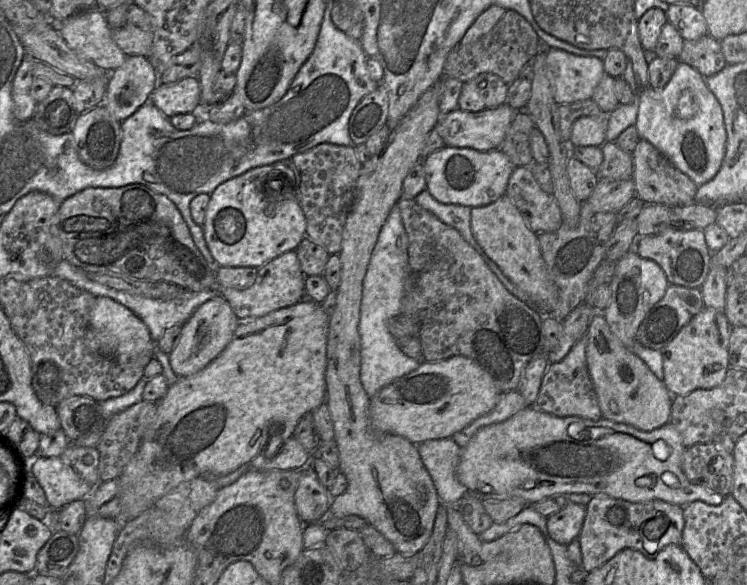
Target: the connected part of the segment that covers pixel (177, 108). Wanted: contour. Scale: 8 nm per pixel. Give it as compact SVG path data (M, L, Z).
M197 77L158 84L150 100L169 118L177 114L193 113L201 104L201 85Z

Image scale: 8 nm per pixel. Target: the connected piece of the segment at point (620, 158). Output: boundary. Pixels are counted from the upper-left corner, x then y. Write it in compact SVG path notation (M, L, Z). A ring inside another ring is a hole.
M606 141L601 146L603 161L595 171L599 178L627 180L632 178L632 154L620 149L615 142Z

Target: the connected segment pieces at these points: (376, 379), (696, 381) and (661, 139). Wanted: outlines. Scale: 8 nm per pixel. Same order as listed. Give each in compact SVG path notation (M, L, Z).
M396 204L380 230L363 281L359 322L360 380L369 398L374 397L383 387L394 380L416 370L421 364L400 350L396 338L387 327L387 321L390 318L404 312L408 275L408 236Z
M703 307L662 350L664 384L672 395L682 396L698 389L719 386L729 369L731 326L724 311Z
M679 61L663 88L639 91L635 126L640 139L647 140L697 186L719 171L726 149L726 130L720 103L709 90L705 78L690 65Z

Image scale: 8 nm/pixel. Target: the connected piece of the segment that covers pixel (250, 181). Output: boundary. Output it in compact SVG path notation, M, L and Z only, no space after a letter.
M272 164L253 168L225 181L210 197L202 227L218 266L260 268L284 253L296 250L306 237L306 218L296 190L292 189L286 175L274 169Z

